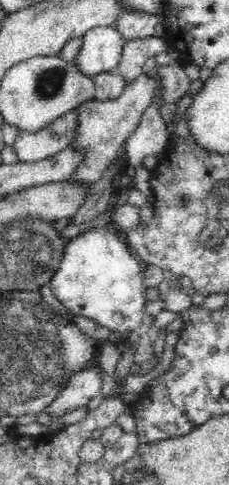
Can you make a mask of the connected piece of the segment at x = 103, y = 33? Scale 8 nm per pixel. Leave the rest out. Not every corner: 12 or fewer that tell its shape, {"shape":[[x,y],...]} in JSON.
{"shape":[[116,26],[90,29],[75,64],[87,77],[117,70]]}

